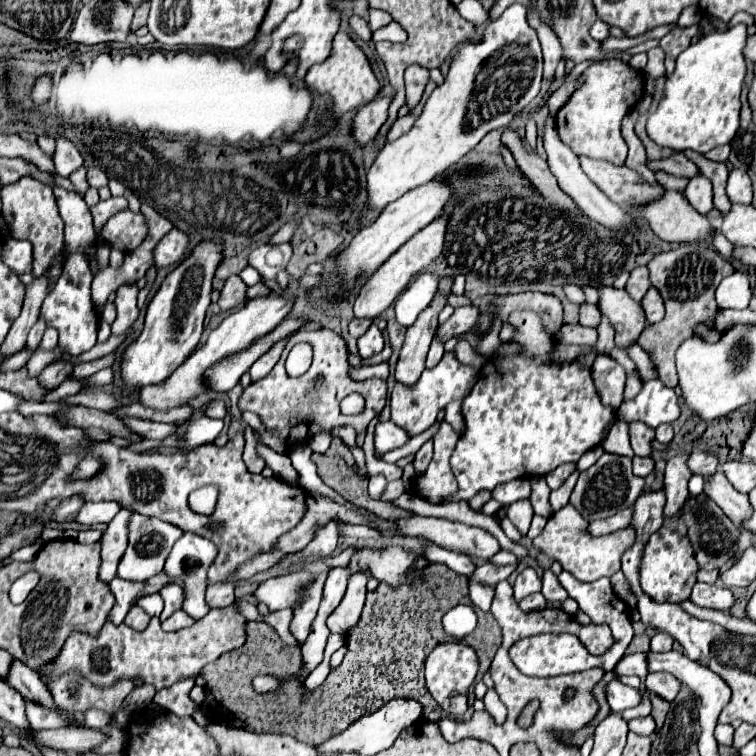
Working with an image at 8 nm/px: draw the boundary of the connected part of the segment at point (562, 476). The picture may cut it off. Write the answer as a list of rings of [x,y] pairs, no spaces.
[[[563,464],[563,466],[559,466],[559,468],[555,468],[553,472],[549,472],[547,476],[545,476],[545,482],[547,482],[547,486],[551,488],[551,490],[557,490],[567,478],[569,478],[569,474],[575,470],[575,464]]]

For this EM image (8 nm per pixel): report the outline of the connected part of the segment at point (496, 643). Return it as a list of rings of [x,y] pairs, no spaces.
[[[475,608],[475,614],[479,618],[477,628],[463,640],[467,646],[471,646],[477,652],[477,658],[481,660],[481,670],[477,674],[477,682],[479,682],[483,678],[483,674],[489,670],[497,648],[501,646],[501,628],[491,612],[483,612],[483,610]]]

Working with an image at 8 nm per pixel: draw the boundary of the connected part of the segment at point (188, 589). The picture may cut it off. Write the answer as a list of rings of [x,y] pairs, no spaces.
[[[183,532],[183,536],[173,544],[173,550],[165,562],[165,572],[169,576],[181,578],[185,582],[185,602],[183,610],[193,618],[199,620],[209,612],[209,606],[205,604],[205,588],[207,588],[207,568],[215,560],[217,548],[211,540],[195,536],[193,532]]]

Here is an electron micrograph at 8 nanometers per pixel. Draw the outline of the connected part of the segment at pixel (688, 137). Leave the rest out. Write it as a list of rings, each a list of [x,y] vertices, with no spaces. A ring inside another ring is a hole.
[[[737,24],[723,34],[711,32],[699,38],[697,44],[691,44],[679,54],[673,74],[665,78],[663,100],[647,120],[647,136],[655,144],[675,152],[695,150],[705,154],[733,140],[739,128],[739,94],[745,78],[745,58],[741,50],[745,40],[747,30],[743,24]]]

